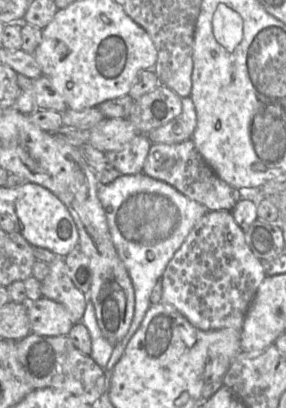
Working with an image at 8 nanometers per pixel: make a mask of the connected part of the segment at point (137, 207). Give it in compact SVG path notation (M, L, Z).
M144 173L120 175L110 184L99 184L98 198L105 210L113 244L128 271L135 294L135 311L131 326L125 337L115 345L103 336L97 323L94 306L87 296L87 305L81 322L87 327L91 337L90 356L100 367L106 368L106 391L108 392L111 371L151 306L150 296L155 284L161 280L167 264L192 228L209 210L168 183Z

